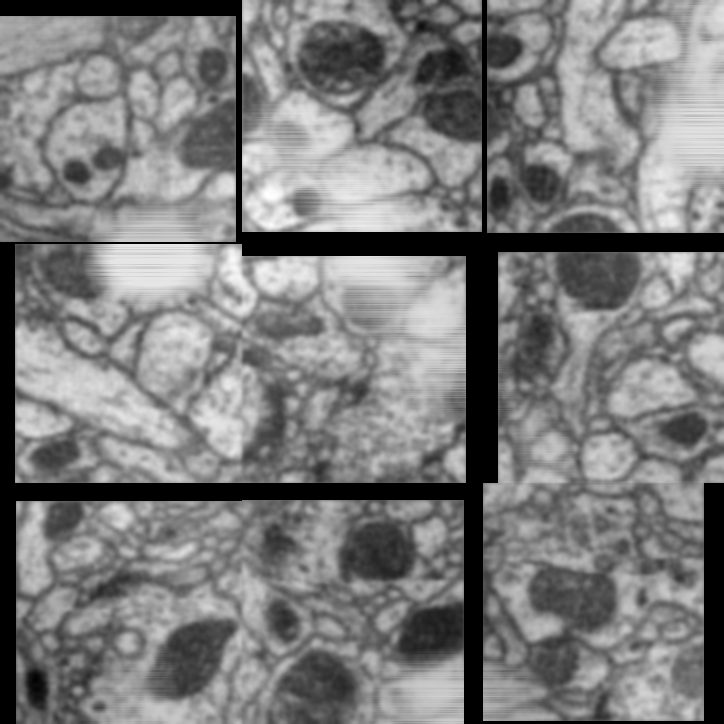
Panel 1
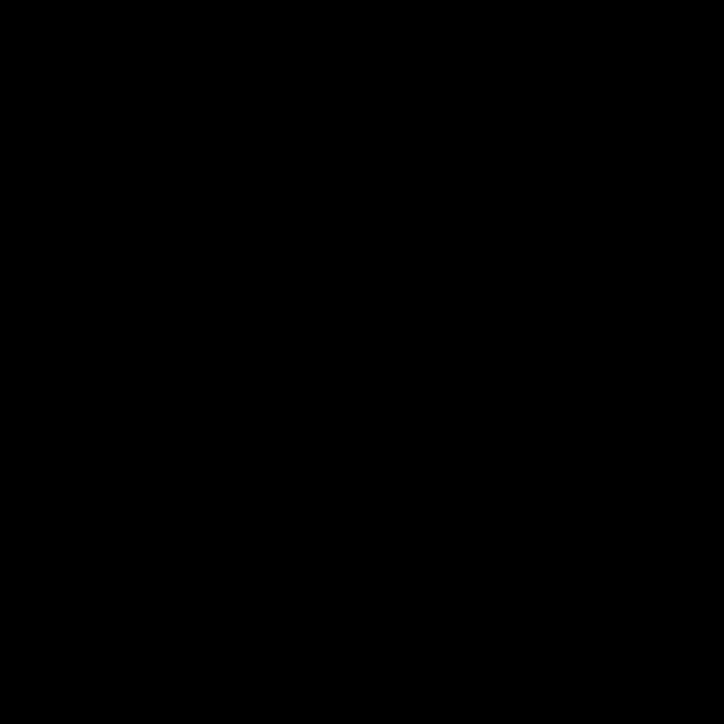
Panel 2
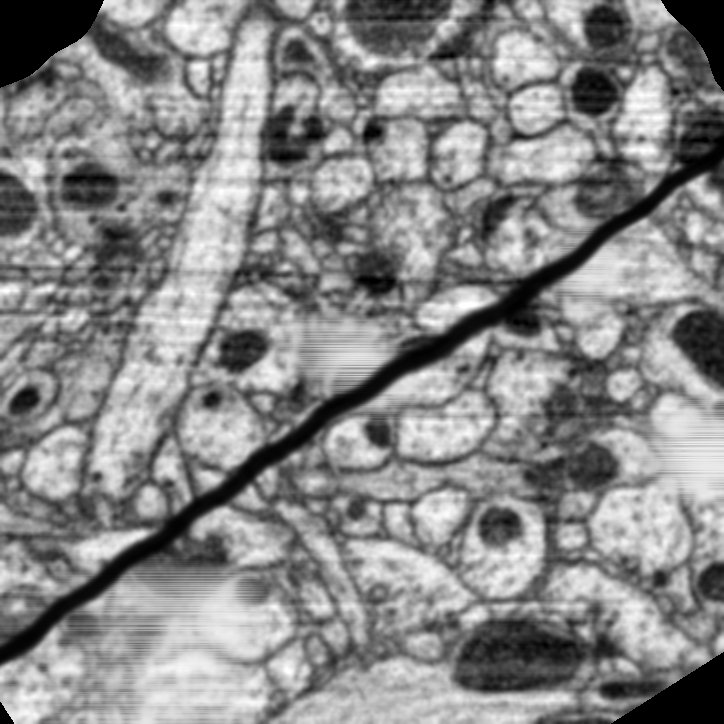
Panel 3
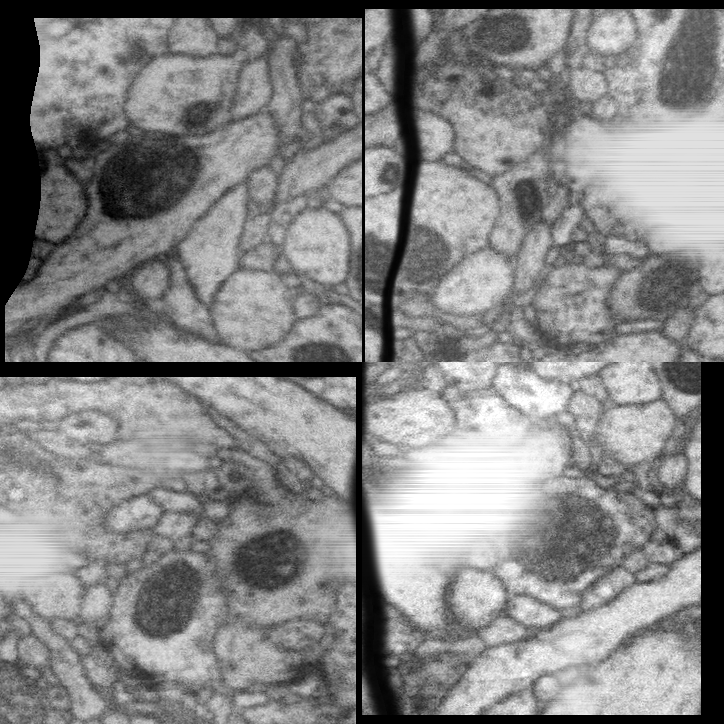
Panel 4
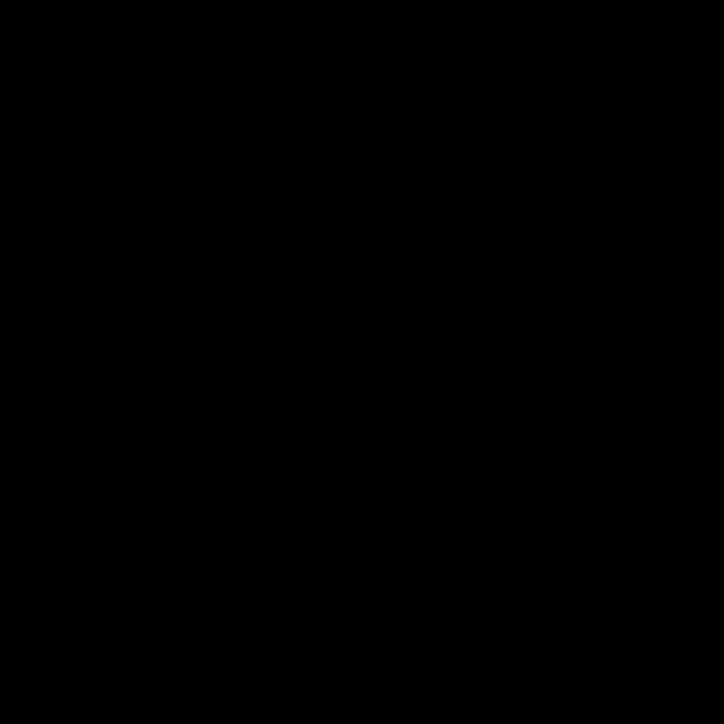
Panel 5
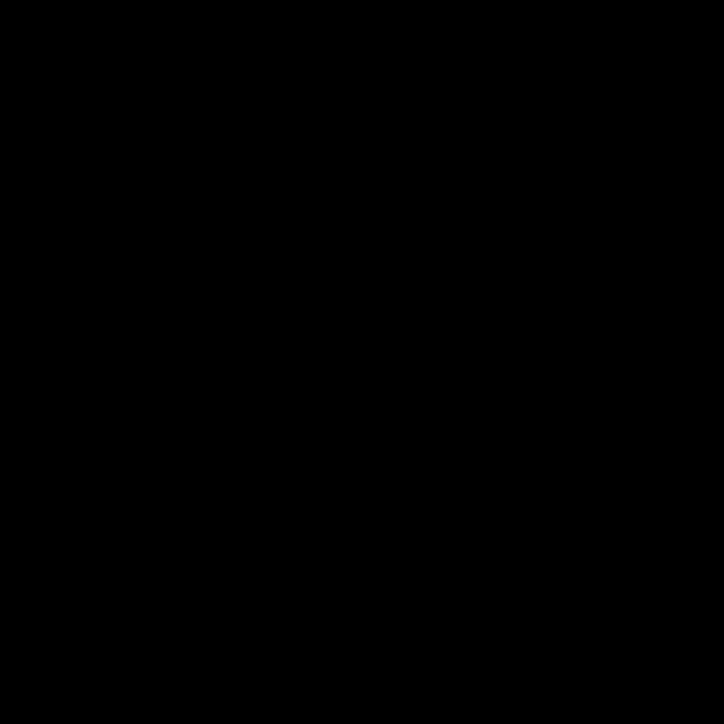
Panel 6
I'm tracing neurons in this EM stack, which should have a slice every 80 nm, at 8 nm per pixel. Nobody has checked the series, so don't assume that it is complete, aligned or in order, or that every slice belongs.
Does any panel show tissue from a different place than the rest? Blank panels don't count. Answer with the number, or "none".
none

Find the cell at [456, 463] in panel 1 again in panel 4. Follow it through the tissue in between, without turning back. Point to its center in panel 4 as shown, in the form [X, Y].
[486, 420]

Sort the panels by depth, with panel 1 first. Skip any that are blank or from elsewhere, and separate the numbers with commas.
1, 3, 4

